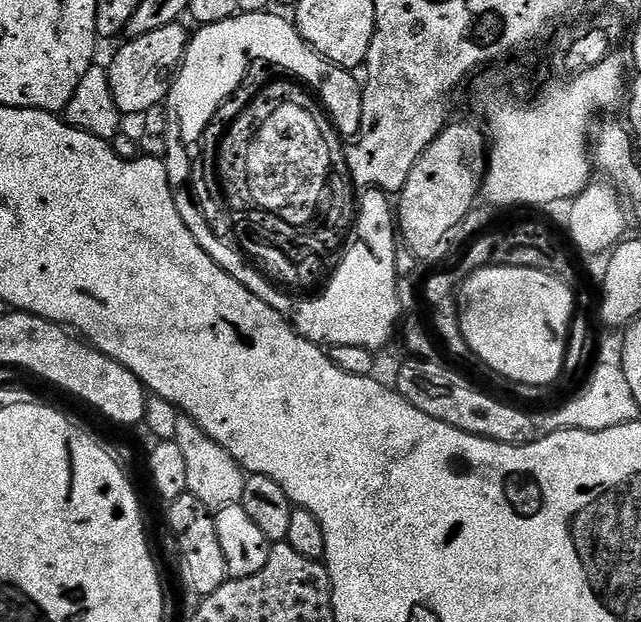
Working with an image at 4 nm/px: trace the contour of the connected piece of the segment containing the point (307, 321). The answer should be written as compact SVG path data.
M364 188L359 193L362 202L362 215L358 238L359 241L351 248L343 268L338 274L332 276L326 294L316 299L315 303L291 303L284 296L279 296L260 277L245 265L245 260L240 260L237 252L229 251L223 244L213 246L206 238L200 240L200 245L234 278L234 282L242 282L250 294L262 298L266 306L274 306L278 314L282 314L288 323L313 344L321 346L362 346L379 350L392 336L392 331L397 331L401 323L400 305L402 299L396 289L397 275L395 272L395 254L398 247L398 224L394 219L394 204L390 201L389 193L380 188Z

